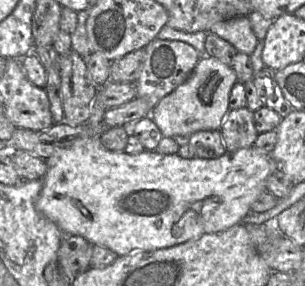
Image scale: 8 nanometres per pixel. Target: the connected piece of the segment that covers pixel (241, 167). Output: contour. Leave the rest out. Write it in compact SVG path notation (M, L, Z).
M100 136L80 139L45 159L47 170L36 202L37 210L53 221L64 235L77 235L94 246L103 246L119 257L135 252L172 247L204 234L224 231L240 224L252 203L266 191L268 176L278 169L271 152L254 146L225 152L218 158L184 159L176 154L145 150L138 154L106 149Z

